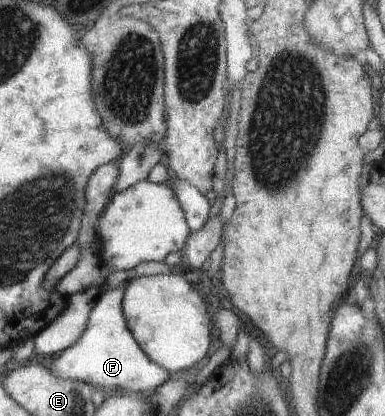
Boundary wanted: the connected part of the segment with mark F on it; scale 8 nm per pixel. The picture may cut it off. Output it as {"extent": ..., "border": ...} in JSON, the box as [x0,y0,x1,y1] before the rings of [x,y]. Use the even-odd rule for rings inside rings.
{"extent":[37,285,171,395],"border":[[[125,285],[122,286],[112,291],[104,288],[91,312],[88,328],[77,344],[51,358],[37,361],[47,372],[58,377],[59,381],[81,382],[105,392],[105,395],[114,391],[146,394],[155,391],[171,378],[141,351],[127,329],[122,314]]]}

